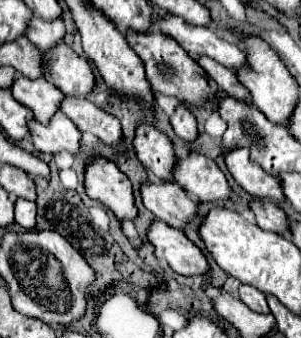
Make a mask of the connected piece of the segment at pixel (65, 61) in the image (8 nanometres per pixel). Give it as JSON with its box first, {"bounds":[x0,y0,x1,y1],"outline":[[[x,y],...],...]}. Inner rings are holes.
{"bounds":[45,43,95,97],"outline":[[[59,43],[55,51],[45,55],[47,73],[45,79],[59,87],[69,97],[85,97],[95,87],[95,75],[91,65],[81,59],[71,47]]]}

